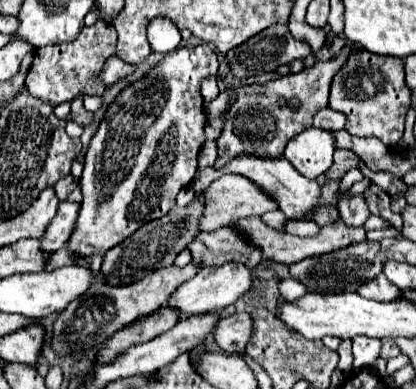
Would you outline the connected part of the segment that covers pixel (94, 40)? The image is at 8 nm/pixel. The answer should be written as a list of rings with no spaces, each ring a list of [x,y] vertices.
[[[97,21],[91,27],[83,27],[77,41],[71,45],[53,45],[53,47],[41,47],[35,51],[31,69],[25,79],[25,87],[35,97],[41,97],[41,101],[49,101],[49,105],[59,105],[65,101],[73,101],[79,93],[101,97],[105,91],[105,85],[99,77],[103,71],[105,61],[115,55],[115,43],[117,43],[117,31],[111,23]]]

